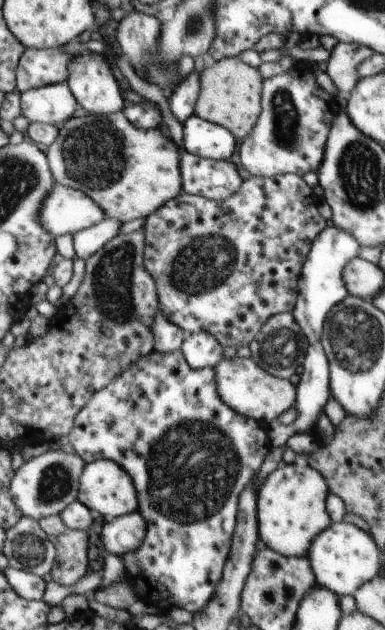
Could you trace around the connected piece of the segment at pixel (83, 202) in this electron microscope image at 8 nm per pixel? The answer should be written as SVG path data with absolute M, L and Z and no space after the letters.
M56 183L44 199L40 222L55 238L62 234L75 235L98 224L106 216L87 194Z

